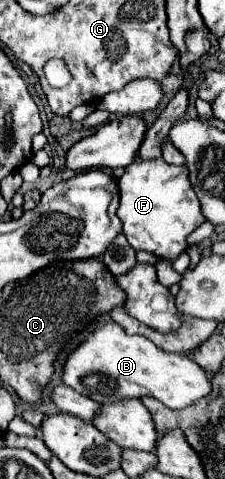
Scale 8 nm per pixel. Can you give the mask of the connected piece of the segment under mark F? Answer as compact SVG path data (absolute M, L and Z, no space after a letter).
M136 155L136 159L124 169L124 175L118 179L118 189L120 189L118 217L124 225L124 235L126 235L128 243L136 251L148 251L162 259L176 259L180 253L186 251L186 237L204 223L202 211L200 211L200 201L190 183L188 169L178 167L178 165L168 165L162 157L142 159L140 155Z

